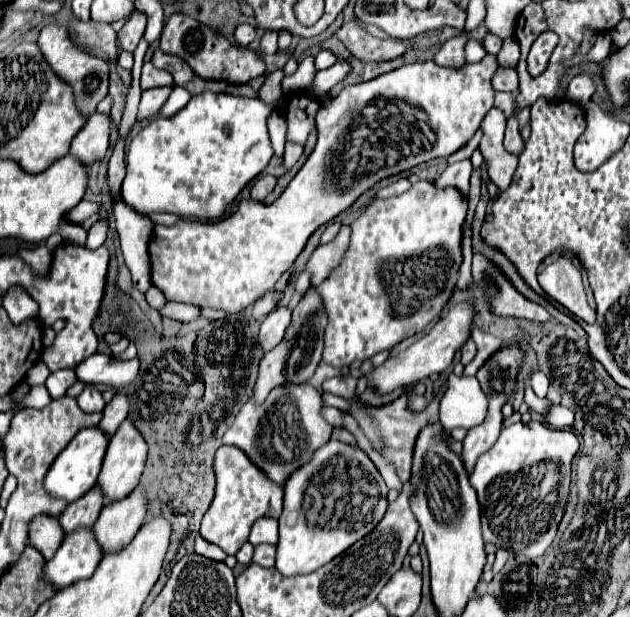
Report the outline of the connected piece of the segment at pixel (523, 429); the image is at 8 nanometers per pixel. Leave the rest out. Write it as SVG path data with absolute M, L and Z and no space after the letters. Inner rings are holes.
M530 420L528 424L506 426L498 442L478 458L470 474L470 484L476 488L482 506L484 542L524 554L530 560L542 556L562 522L570 496L570 466L578 448L578 436L572 430L552 428L546 422ZM546 476L552 476L550 482L544 480Z

